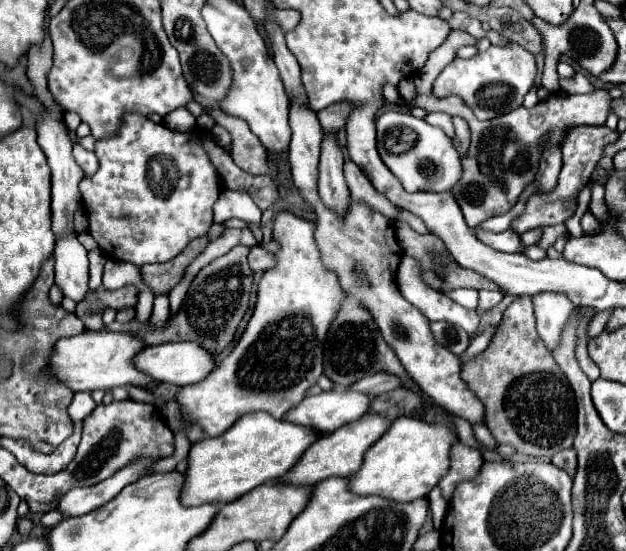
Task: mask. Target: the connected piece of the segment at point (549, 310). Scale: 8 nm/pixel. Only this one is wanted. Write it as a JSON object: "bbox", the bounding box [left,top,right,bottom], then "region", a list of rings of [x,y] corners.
{"bbox":[531,292,575,350],"region":[[[541,292],[531,296],[535,316],[537,316],[537,332],[547,344],[549,350],[555,348],[559,342],[559,334],[563,330],[563,324],[567,322],[571,310],[575,308],[571,300],[559,292]]]}

